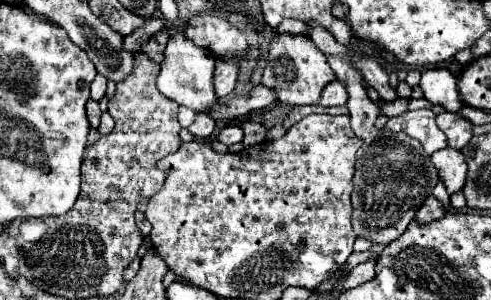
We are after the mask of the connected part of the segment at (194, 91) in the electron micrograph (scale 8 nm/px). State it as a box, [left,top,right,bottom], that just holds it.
[157,32,217,110]

